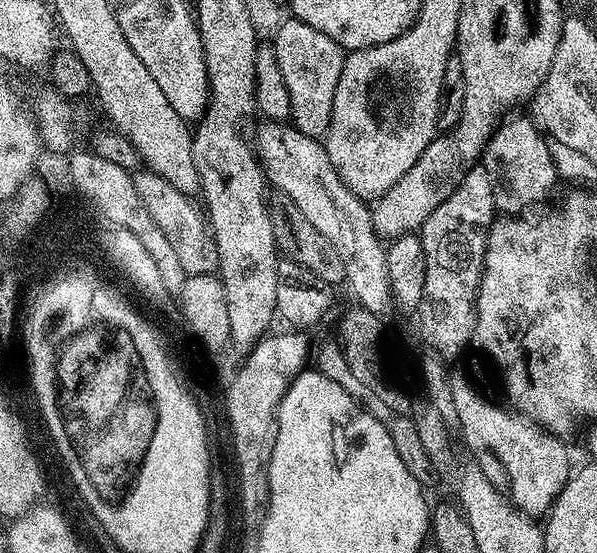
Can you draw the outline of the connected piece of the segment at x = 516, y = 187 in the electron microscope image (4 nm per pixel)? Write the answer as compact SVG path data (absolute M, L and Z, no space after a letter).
M519 116L516 120L504 119L498 125L481 157L481 164L493 174L501 188L503 183L503 188L511 195L513 203L535 204L554 190L557 173L548 137L534 119L524 116Z

